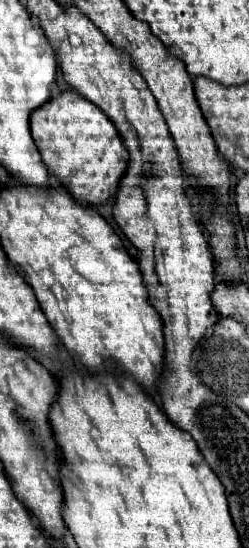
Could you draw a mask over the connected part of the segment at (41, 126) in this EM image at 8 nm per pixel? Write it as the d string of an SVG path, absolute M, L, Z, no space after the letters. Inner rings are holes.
M65 90L31 114L31 132L49 174L57 176L77 202L103 204L117 194L129 156L113 122L95 104L73 90Z

